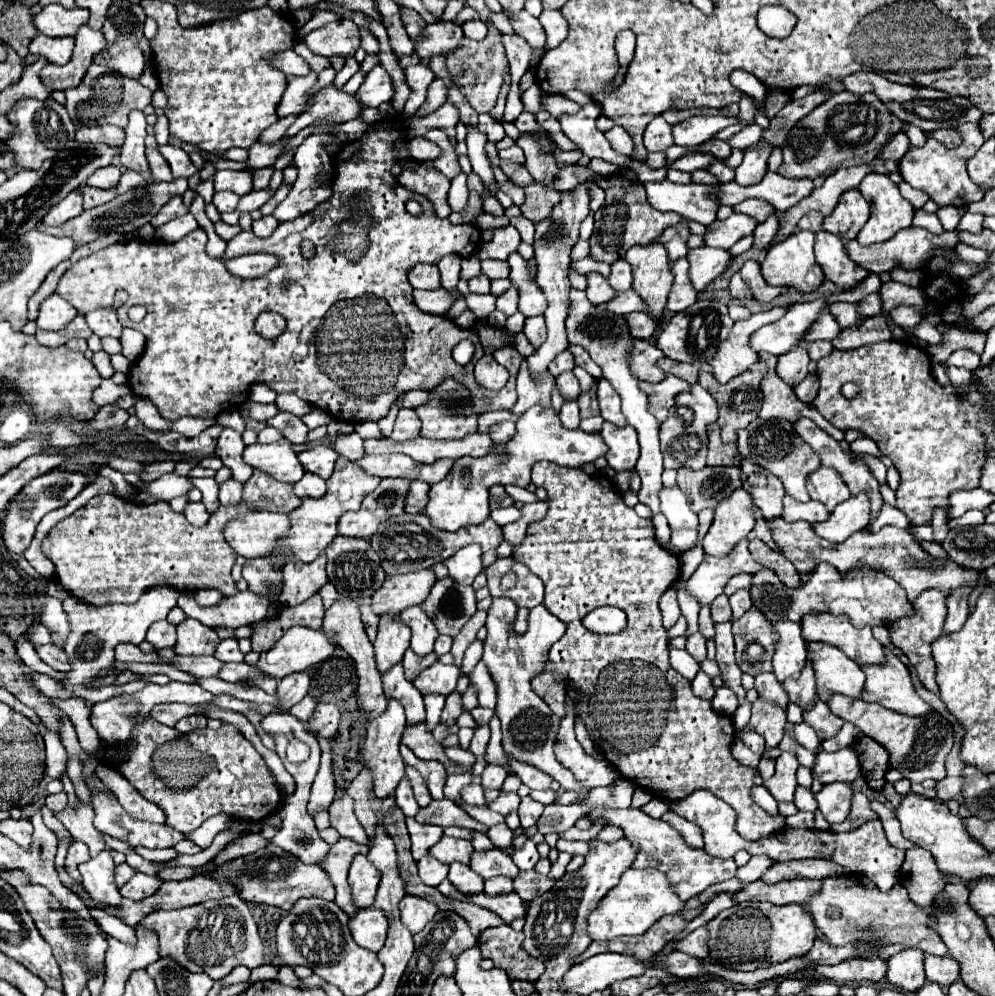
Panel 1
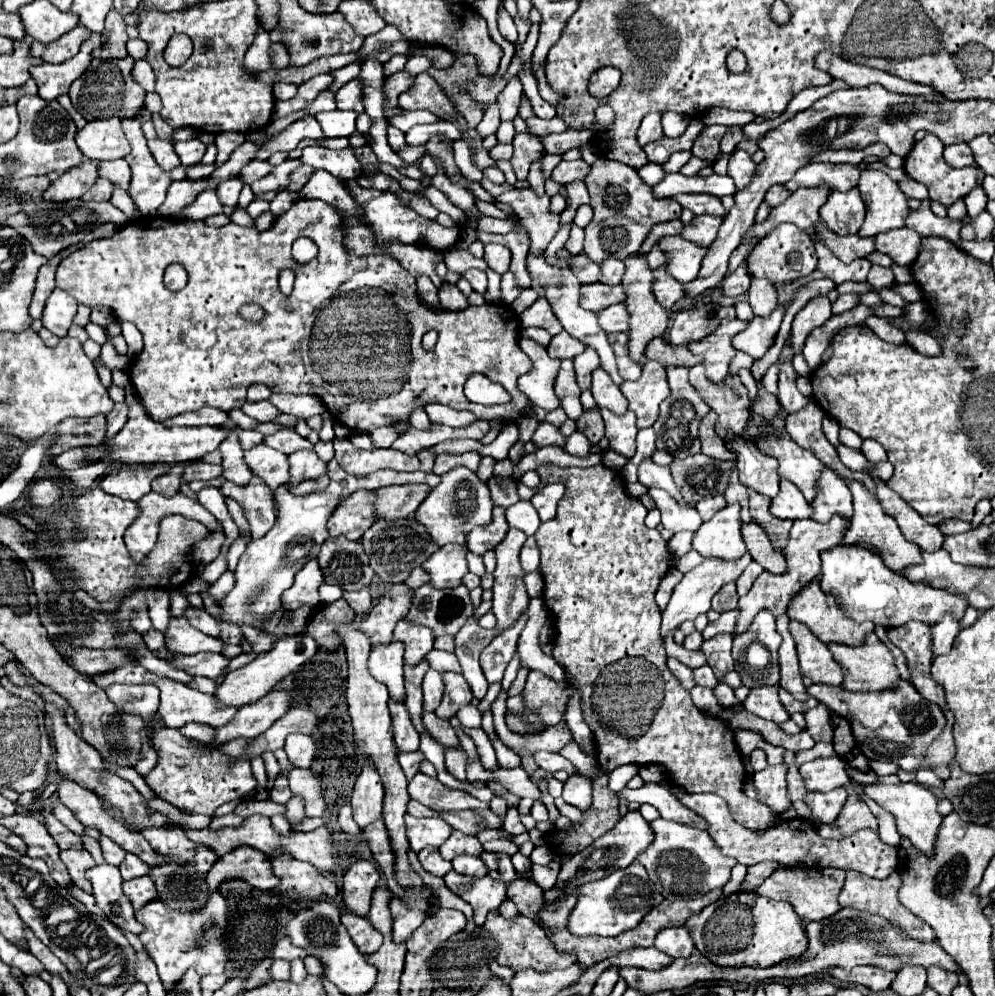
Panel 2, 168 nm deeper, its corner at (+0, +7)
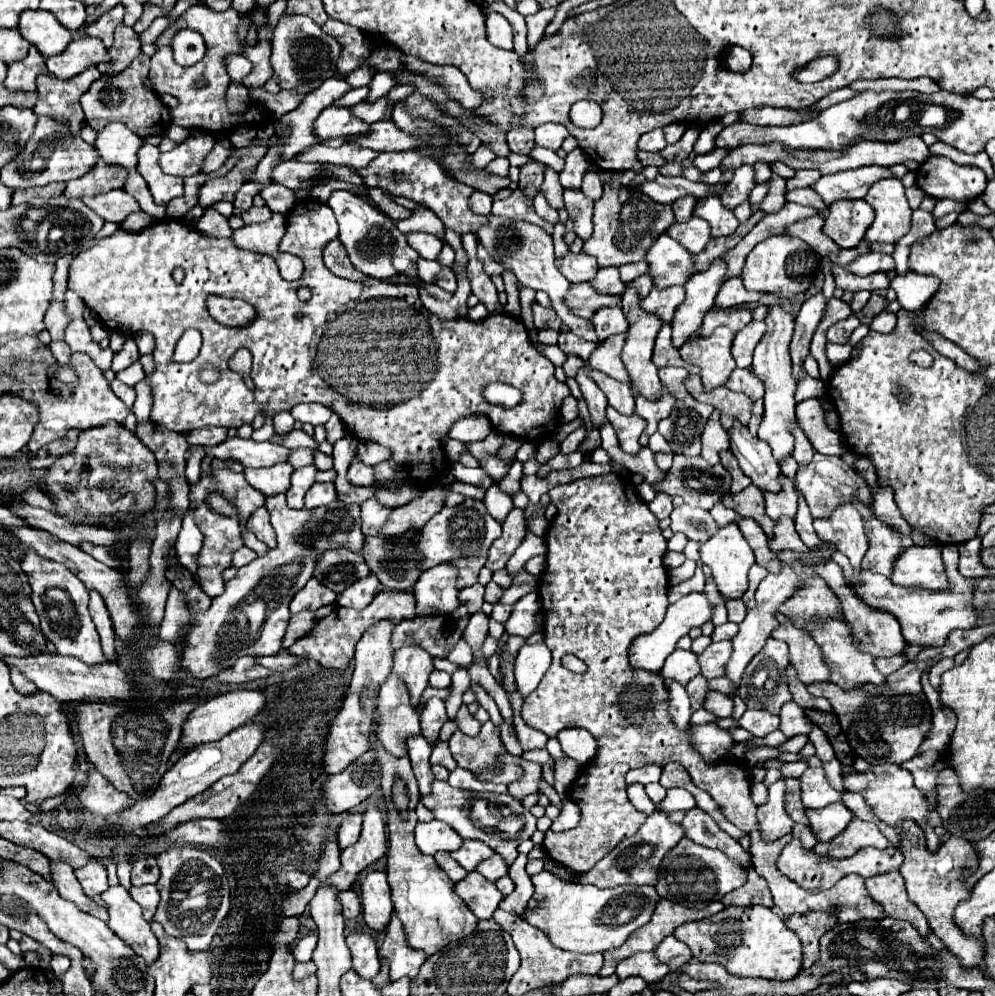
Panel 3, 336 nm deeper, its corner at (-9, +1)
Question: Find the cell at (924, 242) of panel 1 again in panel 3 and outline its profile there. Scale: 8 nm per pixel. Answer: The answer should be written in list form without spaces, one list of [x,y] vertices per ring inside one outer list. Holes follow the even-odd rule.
[[[815,214],[815,216],[811,216],[811,218],[805,218],[803,222],[795,222],[795,226],[791,226],[791,230],[785,230],[785,234],[801,238],[801,240],[807,242],[813,250],[817,250],[823,258],[829,258],[833,264],[841,264],[841,266],[847,266],[847,264],[851,264],[857,256],[869,252],[865,240],[861,240],[861,244],[859,244],[857,248],[843,250],[843,248],[839,248],[829,236],[825,236],[821,228],[823,228],[823,218],[821,218],[819,214]]]

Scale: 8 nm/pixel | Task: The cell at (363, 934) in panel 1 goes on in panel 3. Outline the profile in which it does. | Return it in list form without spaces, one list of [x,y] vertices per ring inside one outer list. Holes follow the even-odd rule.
[[[353,932],[347,936],[347,948],[351,950],[353,958],[353,970],[361,978],[375,978],[379,972],[379,958],[377,958],[377,946],[375,940],[369,934]]]

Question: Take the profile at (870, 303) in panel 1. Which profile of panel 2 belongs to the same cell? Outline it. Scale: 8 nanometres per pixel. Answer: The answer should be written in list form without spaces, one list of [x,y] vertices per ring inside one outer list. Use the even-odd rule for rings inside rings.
[[[840,294],[838,300],[832,304],[832,312],[840,314],[846,310],[852,310],[858,304],[860,304],[860,294]]]

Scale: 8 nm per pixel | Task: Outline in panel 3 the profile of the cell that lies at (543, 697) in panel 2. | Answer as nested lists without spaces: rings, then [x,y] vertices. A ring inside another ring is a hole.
[[[617,474],[559,484],[549,492],[549,496],[557,506],[557,516],[551,520],[545,534],[547,566],[539,580],[539,596],[541,608],[545,612],[543,636],[545,644],[553,652],[553,662],[539,686],[525,698],[521,716],[527,726],[547,734],[549,738],[557,736],[557,732],[561,732],[563,728],[585,728],[597,740],[595,758],[581,770],[581,774],[567,790],[567,796],[581,808],[581,820],[575,828],[563,834],[545,836],[543,844],[549,858],[583,874],[591,870],[603,856],[607,856],[619,842],[633,836],[639,824],[647,820],[647,816],[637,814],[637,809],[629,802],[625,774],[631,768],[641,768],[647,764],[665,766],[667,762],[679,762],[691,774],[693,784],[713,796],[729,822],[733,822],[747,834],[753,832],[757,826],[757,808],[751,800],[751,778],[745,764],[705,764],[689,744],[689,730],[677,730],[667,714],[667,690],[663,686],[663,678],[659,674],[647,674],[645,670],[631,670],[629,666],[629,644],[637,636],[655,630],[663,622],[665,610],[669,606],[667,568],[663,566],[667,540],[661,536],[659,520],[637,496],[635,484],[629,478],[621,478]],[[567,652],[575,654],[587,664],[587,670],[583,674],[575,674],[561,666],[561,656]]]

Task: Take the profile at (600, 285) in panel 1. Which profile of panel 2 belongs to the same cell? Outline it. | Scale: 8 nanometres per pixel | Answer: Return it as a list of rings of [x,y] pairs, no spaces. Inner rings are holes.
[[[586,254],[574,256],[572,262],[570,262],[570,268],[572,268],[572,272],[578,276],[578,280],[582,284],[594,284],[594,282],[598,282],[600,264],[594,264]]]

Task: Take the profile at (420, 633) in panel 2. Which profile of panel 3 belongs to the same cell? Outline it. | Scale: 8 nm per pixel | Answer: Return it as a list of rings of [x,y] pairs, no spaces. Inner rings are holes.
[[[407,644],[395,652],[393,674],[407,682],[411,702],[419,702],[419,694],[427,688],[429,674],[433,672],[433,658],[417,644]]]

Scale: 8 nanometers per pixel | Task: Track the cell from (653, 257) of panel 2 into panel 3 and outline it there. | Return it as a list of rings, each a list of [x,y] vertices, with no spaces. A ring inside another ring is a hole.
[[[645,274],[645,276],[639,276],[635,282],[629,282],[627,286],[635,286],[635,290],[639,290],[639,298],[645,298],[653,288],[653,280]]]

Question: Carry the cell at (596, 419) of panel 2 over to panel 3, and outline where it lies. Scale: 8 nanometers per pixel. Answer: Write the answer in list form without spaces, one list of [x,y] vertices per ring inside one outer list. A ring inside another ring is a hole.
[[[593,428],[593,432],[581,442],[581,446],[579,446],[579,450],[581,450],[581,454],[585,456],[585,458],[589,458],[591,454],[593,454],[593,450],[595,448],[599,448],[601,446],[601,438],[599,438],[599,430],[595,430]]]

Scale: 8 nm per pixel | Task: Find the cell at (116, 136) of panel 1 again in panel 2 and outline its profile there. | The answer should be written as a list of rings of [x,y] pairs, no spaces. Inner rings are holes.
[[[116,116],[88,122],[78,130],[76,144],[92,160],[116,160],[130,152],[130,144],[122,132],[122,120]]]

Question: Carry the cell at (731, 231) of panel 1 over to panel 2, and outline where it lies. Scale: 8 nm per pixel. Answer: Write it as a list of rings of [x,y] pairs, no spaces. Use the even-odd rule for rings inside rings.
[[[702,214],[702,216],[694,216],[690,226],[684,226],[682,230],[682,238],[694,242],[694,244],[702,244],[702,246],[710,246],[714,242],[714,238],[718,236],[718,228],[722,226],[722,216],[710,216],[710,214]]]

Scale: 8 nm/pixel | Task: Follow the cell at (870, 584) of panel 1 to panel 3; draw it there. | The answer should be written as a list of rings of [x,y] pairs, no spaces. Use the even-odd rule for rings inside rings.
[[[945,544],[942,547],[942,559],[945,565],[946,574],[951,582],[951,590],[947,592],[927,592],[927,590],[919,590],[919,588],[903,588],[893,584],[889,578],[885,578],[883,574],[877,574],[873,570],[853,570],[853,566],[849,564],[849,560],[835,552],[831,556],[833,562],[837,562],[843,572],[845,578],[851,582],[861,582],[859,586],[855,586],[857,594],[863,598],[865,604],[877,608],[877,610],[885,610],[891,612],[901,628],[903,628],[903,636],[909,644],[917,644],[917,646],[943,646],[943,642],[947,640],[949,632],[955,628],[973,628],[977,622],[977,614],[971,606],[971,584],[975,580],[964,578],[957,570],[957,562],[959,561],[959,551],[956,544]]]

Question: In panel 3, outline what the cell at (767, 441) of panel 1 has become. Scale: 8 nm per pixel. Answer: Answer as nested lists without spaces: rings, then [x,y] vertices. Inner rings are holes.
[[[815,454],[813,462],[805,468],[799,468],[797,478],[795,478],[801,494],[805,496],[813,518],[827,518],[827,514],[831,514],[831,510],[835,510],[835,506],[843,506],[843,502],[853,502],[855,498],[867,506],[873,504],[873,494],[869,490],[869,486],[861,480],[861,476],[849,466],[845,464],[841,458],[831,458],[831,456],[823,456],[823,454]]]

